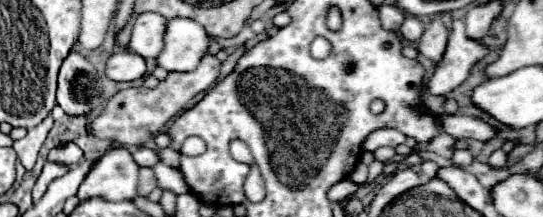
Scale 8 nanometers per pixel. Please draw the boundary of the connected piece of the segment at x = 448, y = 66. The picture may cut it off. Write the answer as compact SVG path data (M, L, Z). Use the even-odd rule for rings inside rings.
M454 19L446 51L440 63L436 63L436 69L426 83L426 91L430 95L448 95L468 77L474 63L486 53L488 49L484 45L466 37L464 21Z

